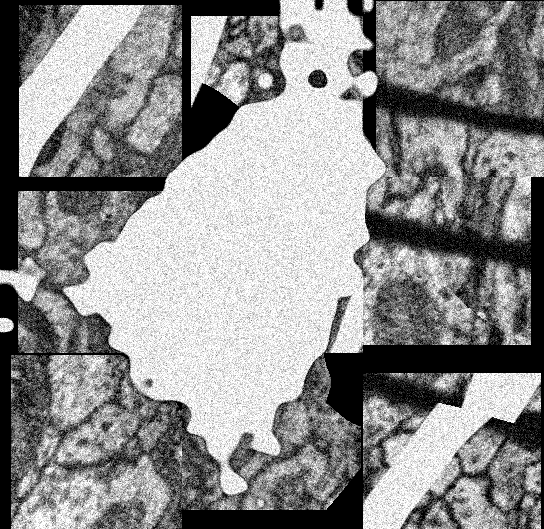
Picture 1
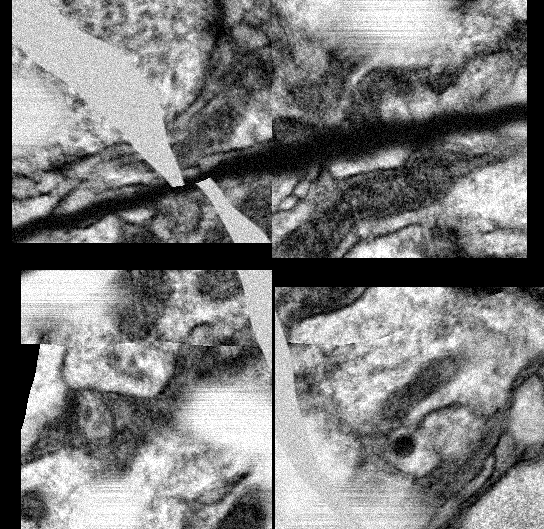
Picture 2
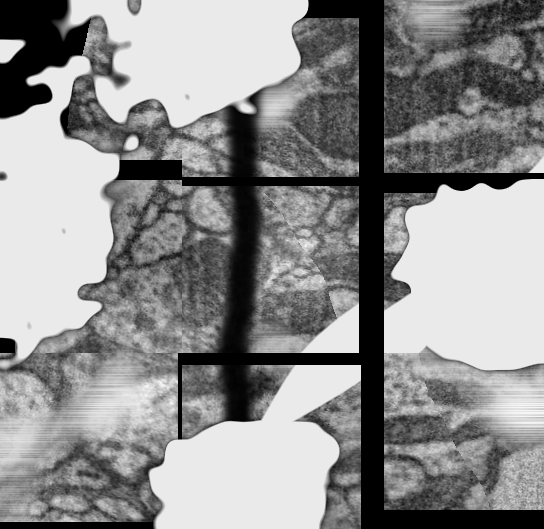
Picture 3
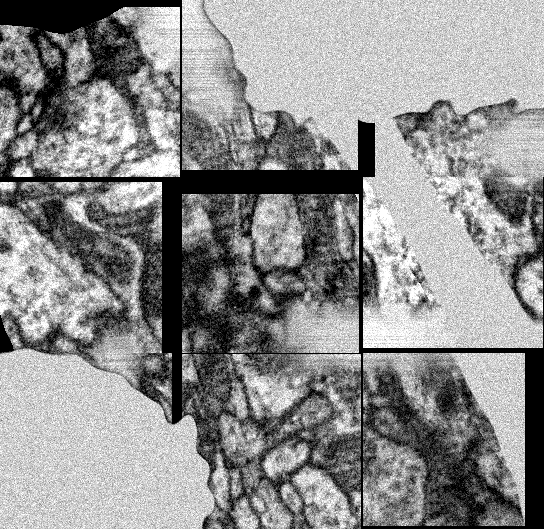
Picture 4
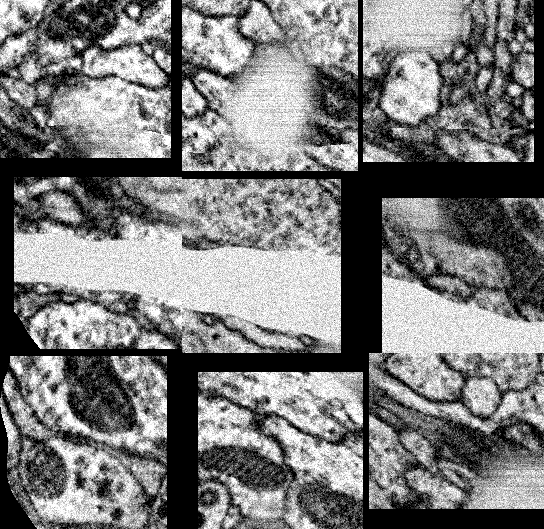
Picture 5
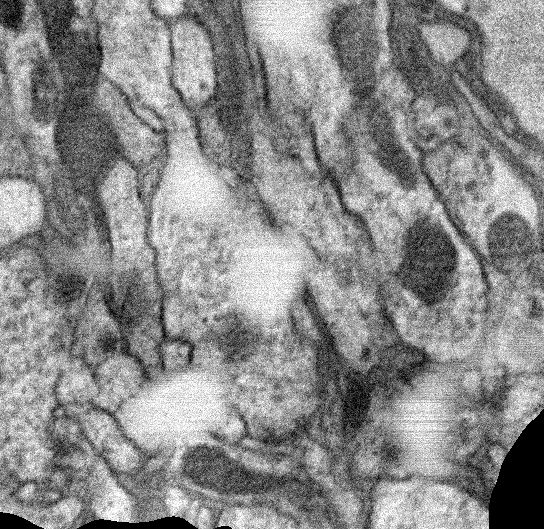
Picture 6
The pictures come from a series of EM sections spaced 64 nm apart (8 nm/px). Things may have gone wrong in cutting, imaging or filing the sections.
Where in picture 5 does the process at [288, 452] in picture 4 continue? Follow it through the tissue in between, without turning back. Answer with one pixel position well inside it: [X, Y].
[191, 104]

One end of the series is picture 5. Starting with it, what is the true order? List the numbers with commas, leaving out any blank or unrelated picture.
5, 6, 1, 3, 2, 4

